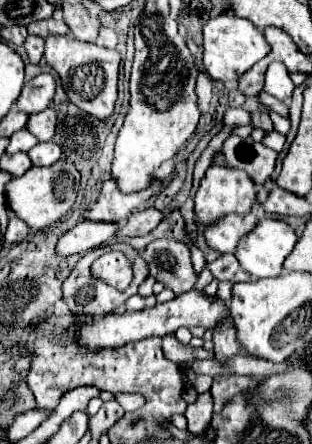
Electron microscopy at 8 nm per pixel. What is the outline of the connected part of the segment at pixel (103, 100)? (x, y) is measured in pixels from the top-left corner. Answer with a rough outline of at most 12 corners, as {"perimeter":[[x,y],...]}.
{"perimeter":[[68,35],[44,57],[68,99],[108,119],[118,99],[118,51]]}

